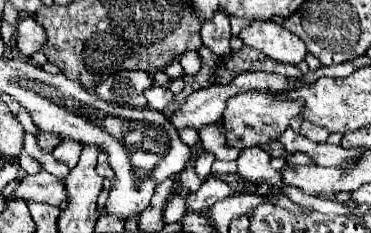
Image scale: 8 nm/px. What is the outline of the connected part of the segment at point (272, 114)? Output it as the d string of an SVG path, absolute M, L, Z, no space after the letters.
M244 92L228 100L222 114L226 140L230 146L248 148L278 140L278 136L290 126L292 118L302 114L302 100L280 100L276 92Z

